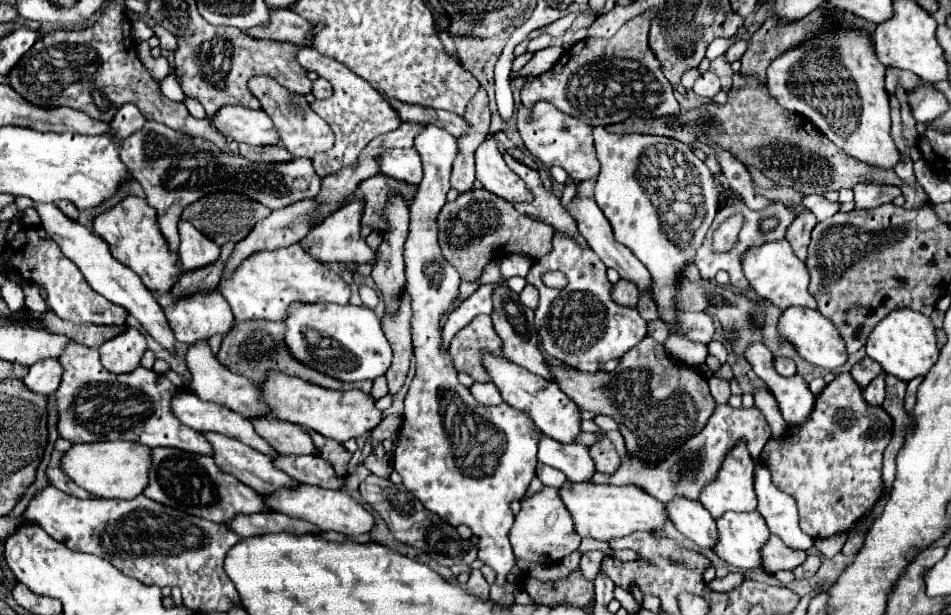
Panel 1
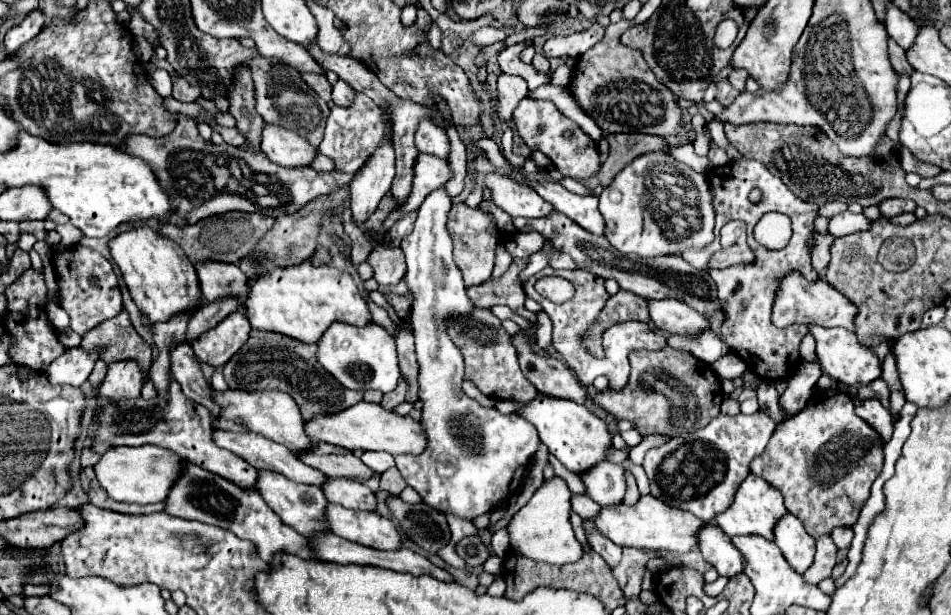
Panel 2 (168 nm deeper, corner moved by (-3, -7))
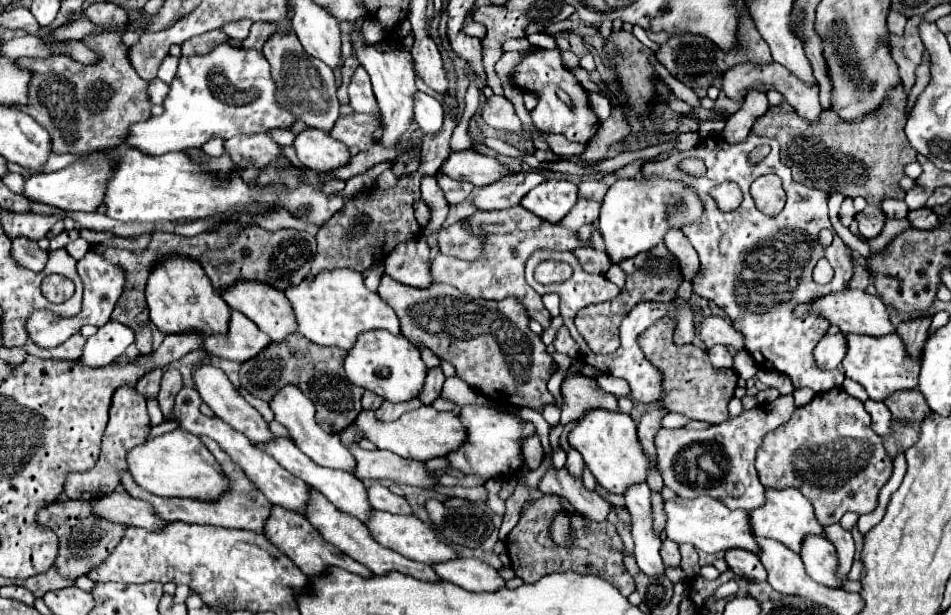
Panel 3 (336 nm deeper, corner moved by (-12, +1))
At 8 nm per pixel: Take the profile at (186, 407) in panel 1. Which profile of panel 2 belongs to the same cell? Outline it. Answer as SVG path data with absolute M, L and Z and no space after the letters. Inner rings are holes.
M216 429L216 431L214 431L214 441L216 441L220 447L224 447L224 449L236 453L238 457L242 457L244 461L248 461L248 463L254 465L256 469L270 469L270 471L276 471L276 473L284 475L284 477L290 479L290 481L298 481L298 483L306 483L306 485L322 487L322 485L326 483L326 475L324 475L322 471L304 465L290 449L286 449L284 445L280 445L280 443L276 443L276 441L270 441L270 439L266 439L266 437L258 435L258 433L252 433L252 431L250 431L250 433L228 433L228 431Z

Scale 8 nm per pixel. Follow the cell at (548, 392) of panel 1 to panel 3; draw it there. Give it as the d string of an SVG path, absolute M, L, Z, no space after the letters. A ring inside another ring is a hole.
M589 409L569 431L569 445L577 449L593 477L607 491L623 493L627 485L645 481L647 477L647 457L641 451L637 441L637 427L633 419L625 413L607 411L607 409Z

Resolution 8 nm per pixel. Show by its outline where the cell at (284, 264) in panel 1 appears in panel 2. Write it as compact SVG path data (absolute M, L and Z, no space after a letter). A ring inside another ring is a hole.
M304 261L296 267L274 269L258 277L250 285L246 317L254 329L276 331L304 343L320 341L322 331L326 331L334 321L356 327L372 323L368 305L362 299L354 279L332 265L314 267L310 261Z

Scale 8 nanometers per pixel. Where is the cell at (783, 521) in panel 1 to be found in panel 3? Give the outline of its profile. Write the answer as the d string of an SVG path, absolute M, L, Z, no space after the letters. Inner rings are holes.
M807 537L801 545L801 559L809 577L827 587L841 587L843 579L835 577L837 553L829 539L825 537Z

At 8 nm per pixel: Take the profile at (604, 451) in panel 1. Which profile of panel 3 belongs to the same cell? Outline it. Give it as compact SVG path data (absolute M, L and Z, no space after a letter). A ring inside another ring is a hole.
M651 491L651 503L652 503L652 517L653 517L653 529L656 534L660 535L660 531L663 531L666 523L666 515L663 511L663 498L657 491Z

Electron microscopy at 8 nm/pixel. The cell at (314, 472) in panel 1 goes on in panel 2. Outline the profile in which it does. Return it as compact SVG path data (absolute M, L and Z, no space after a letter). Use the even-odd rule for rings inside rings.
M326 479L322 491L330 503L338 503L346 509L374 511L378 503L376 493L356 479Z

